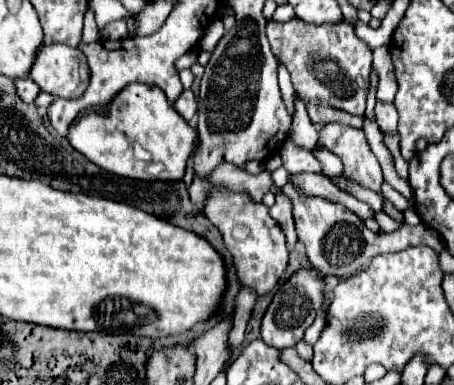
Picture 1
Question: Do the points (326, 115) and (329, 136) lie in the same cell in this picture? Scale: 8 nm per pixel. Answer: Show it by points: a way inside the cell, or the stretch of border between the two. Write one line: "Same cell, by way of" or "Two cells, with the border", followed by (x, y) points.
Two cells, with the border (323, 127), (327, 126), (328, 124), (336, 123), (343, 124), (346, 126), (352, 126), (352, 128), (357, 128), (358, 130), (363, 130)

